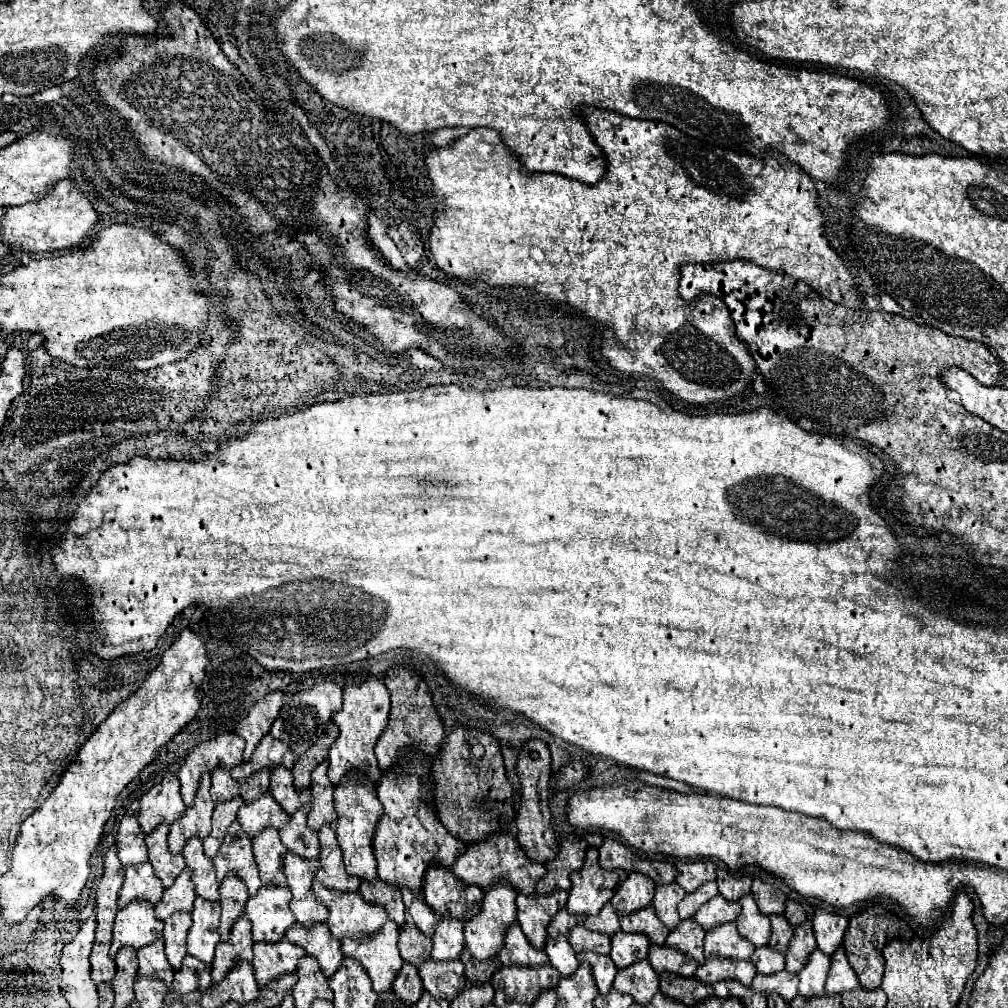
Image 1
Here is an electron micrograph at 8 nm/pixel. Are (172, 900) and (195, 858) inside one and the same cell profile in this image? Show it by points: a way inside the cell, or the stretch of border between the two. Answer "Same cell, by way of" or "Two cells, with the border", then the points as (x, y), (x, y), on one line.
Two cells, with the border (187, 865), (188, 868), (191, 868), (193, 870), (192, 882), (194, 882), (195, 884), (195, 891), (197, 896)

